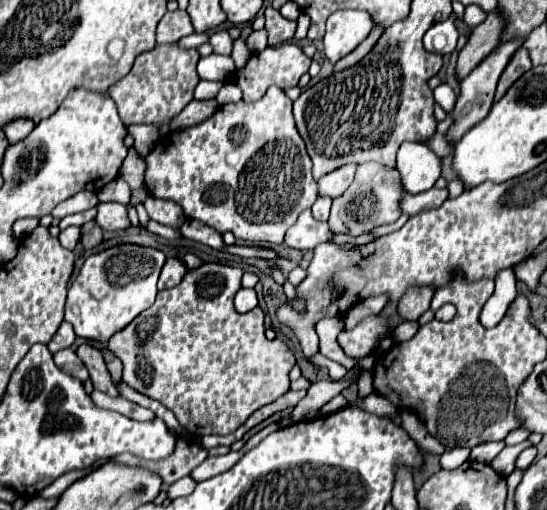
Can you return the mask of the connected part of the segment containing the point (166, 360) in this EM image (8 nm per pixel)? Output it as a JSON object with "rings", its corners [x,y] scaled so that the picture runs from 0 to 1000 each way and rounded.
{"rings":[[[373,516],[347,527],[329,559],[289,571],[285,594],[197,669],[197,684],[227,712],[223,743],[241,763],[300,790],[322,814],[329,833],[362,857],[388,849],[417,853],[446,833],[464,806],[530,767],[527,731],[541,716],[537,692],[523,673],[486,665],[479,606],[461,606],[450,618],[428,606],[428,578],[439,567],[442,535],[442,527],[406,516]]]}

